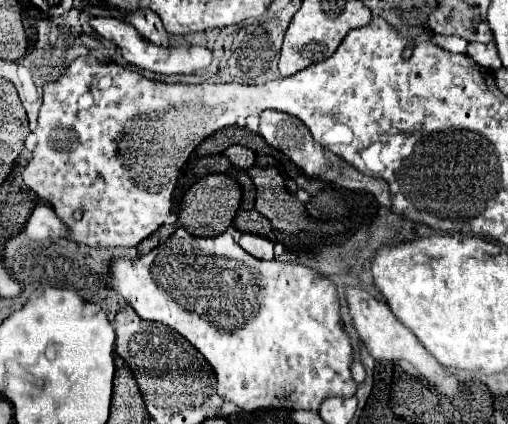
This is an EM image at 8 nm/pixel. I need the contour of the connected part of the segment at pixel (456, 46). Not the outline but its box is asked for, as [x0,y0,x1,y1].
[430,36,468,54]

